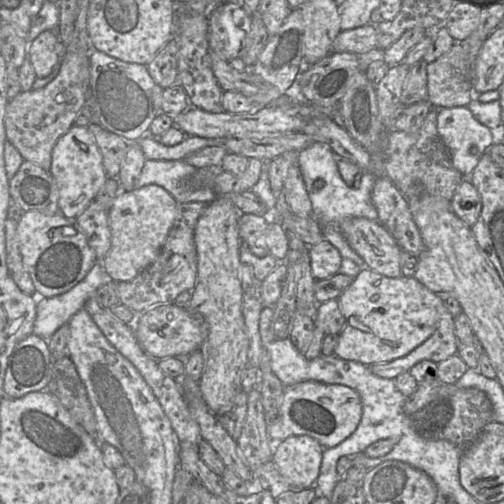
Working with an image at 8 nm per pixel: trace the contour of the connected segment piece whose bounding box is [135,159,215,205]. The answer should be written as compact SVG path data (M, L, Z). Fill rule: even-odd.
M146 159L135 189L155 184L167 190L178 203L202 202L208 205L215 199L215 192L211 187L189 189L184 184L196 170L185 160Z

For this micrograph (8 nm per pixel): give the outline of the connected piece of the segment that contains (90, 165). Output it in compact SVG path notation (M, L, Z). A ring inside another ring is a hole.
M73 125L58 139L52 151L50 173L59 192L59 213L76 218L97 196L108 177L101 152L87 127Z

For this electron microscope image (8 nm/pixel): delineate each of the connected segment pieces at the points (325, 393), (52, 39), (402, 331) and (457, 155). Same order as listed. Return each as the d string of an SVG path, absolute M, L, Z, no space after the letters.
M309 380L284 386L279 420L267 426L267 434L274 443L290 436L306 435L316 439L324 448L332 448L354 433L361 417L362 404L355 390L345 385Z
M47 30L38 35L27 48L29 58L37 78L49 76L61 61L56 53L55 46L60 41L57 30Z
M361 267L337 300L345 320L334 355L368 367L411 352L434 333L445 311L442 299L414 276L391 278L368 267Z
M467 106L438 109L437 129L444 144L449 150L453 166L468 178L481 157L496 142L496 132L475 119Z

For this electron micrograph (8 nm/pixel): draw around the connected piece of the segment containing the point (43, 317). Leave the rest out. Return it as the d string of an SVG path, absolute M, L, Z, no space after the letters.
M97 261L82 281L69 291L45 298L39 293L32 295L36 301L36 319L33 334L49 339L62 325L84 307L86 300L107 281L102 263Z

